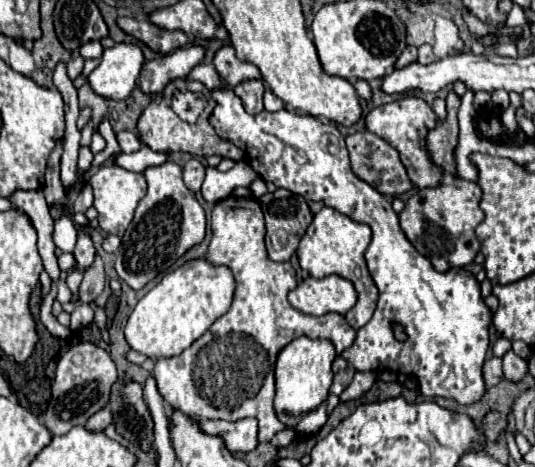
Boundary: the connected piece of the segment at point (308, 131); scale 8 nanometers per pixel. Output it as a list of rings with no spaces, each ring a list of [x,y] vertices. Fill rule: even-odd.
[[[232,88],[212,90],[212,98],[216,100],[216,106],[212,110],[210,124],[214,126],[220,138],[230,140],[232,144],[236,144],[240,150],[246,152],[246,162],[260,174],[260,178],[274,182],[278,188],[286,188],[294,194],[300,194],[306,200],[314,202],[322,200],[326,206],[336,208],[338,212],[356,222],[364,222],[372,230],[372,242],[366,250],[366,262],[370,276],[374,278],[380,292],[378,306],[372,320],[358,330],[354,344],[346,348],[340,356],[362,372],[366,370],[380,372],[386,368],[394,372],[400,370],[416,380],[422,396],[452,398],[460,404],[474,404],[482,400],[486,392],[482,366],[486,360],[486,348],[490,346],[490,324],[494,314],[482,300],[480,282],[476,280],[476,276],[466,268],[450,268],[446,272],[438,272],[436,268],[432,268],[432,262],[426,256],[416,252],[412,242],[404,236],[398,224],[398,214],[392,210],[392,204],[380,192],[376,192],[376,188],[360,180],[350,170],[344,136],[340,134],[336,124],[322,122],[314,116],[300,116],[290,110],[280,112],[262,110],[252,116],[244,110],[242,100],[234,94]],[[394,324],[400,324],[404,328],[406,332],[404,342],[400,342],[394,336]]]

